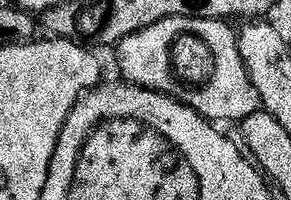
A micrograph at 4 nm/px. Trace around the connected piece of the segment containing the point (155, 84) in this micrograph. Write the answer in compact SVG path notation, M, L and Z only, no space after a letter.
M169 18L160 20L160 24L152 24L152 28L144 28L116 47L118 53L118 66L127 83L144 89L155 90L157 94L166 94L166 88L170 88L170 76L168 76L168 46L172 38L182 30L196 30L206 42L208 42L208 54L210 54L210 70L214 74L212 88L206 88L204 92L188 94L188 100L182 101L185 106L192 107L201 118L215 124L222 122L234 122L240 124L248 116L259 113L262 97L260 92L252 84L252 80L246 71L244 60L240 56L238 47L238 35L235 27L229 21L217 18Z

